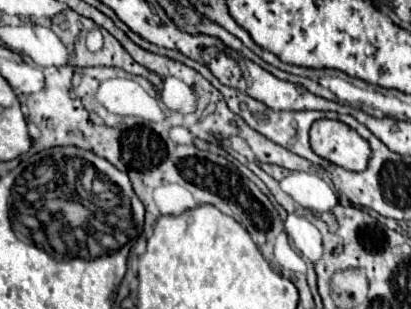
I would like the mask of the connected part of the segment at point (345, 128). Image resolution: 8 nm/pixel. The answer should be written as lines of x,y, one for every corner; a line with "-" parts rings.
319,119
311,127
311,147
313,151
347,169
347,171
365,171
371,157
369,143
349,125
335,119

